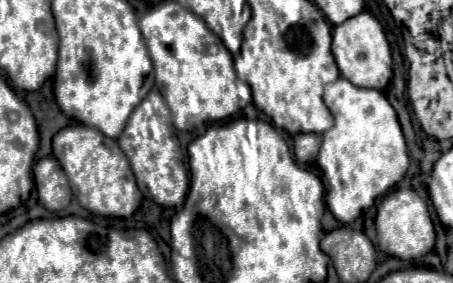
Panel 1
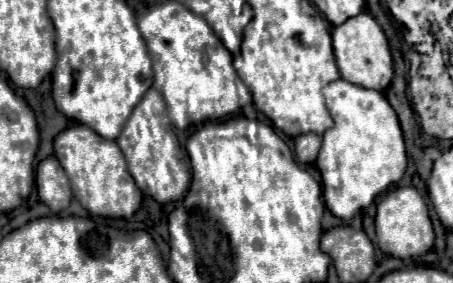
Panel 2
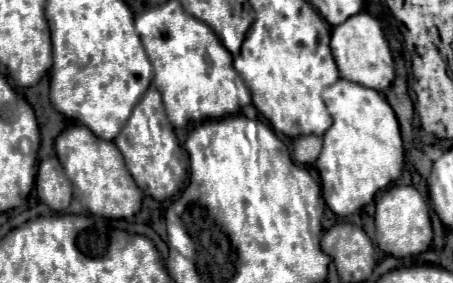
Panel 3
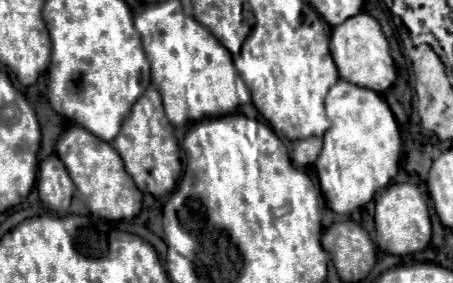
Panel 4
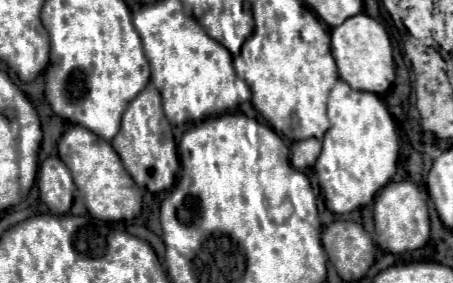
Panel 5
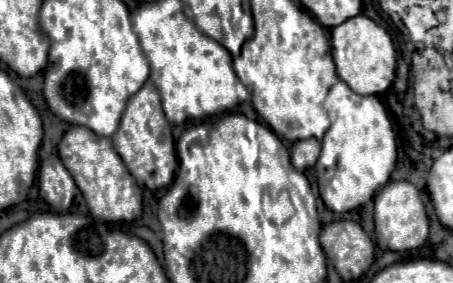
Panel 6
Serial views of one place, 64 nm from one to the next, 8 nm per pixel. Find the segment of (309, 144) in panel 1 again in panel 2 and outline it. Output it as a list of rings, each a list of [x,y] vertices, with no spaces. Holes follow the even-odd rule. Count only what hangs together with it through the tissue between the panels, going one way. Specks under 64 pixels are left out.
[[[300,134],[294,138],[294,152],[298,162],[302,164],[312,164],[320,152],[322,146],[322,136],[318,134]]]

